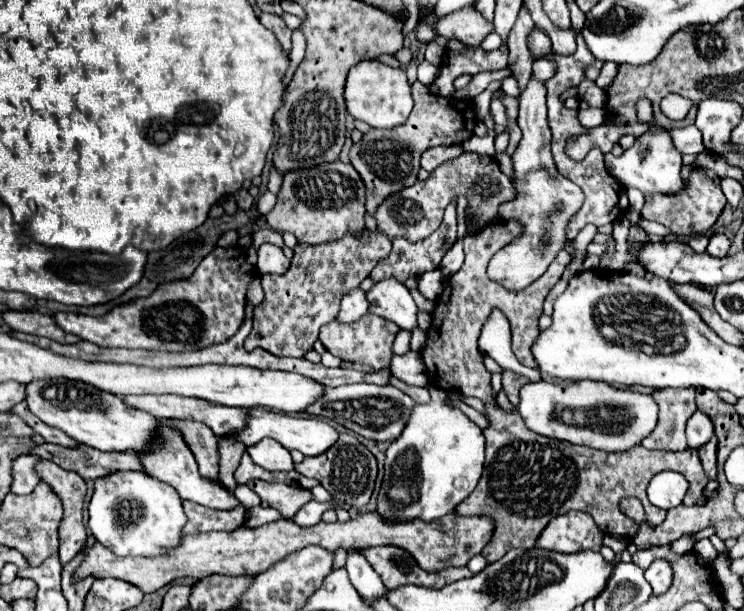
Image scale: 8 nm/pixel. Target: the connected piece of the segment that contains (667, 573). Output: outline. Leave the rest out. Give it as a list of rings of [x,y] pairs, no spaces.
[[[656,560],[648,570],[646,570],[646,580],[650,582],[654,594],[664,594],[670,588],[672,582],[672,568],[666,564],[666,560]]]

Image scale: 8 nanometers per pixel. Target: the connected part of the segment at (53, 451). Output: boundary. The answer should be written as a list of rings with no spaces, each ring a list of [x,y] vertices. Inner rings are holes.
[[[36,444],[32,446],[30,454],[52,460],[60,468],[80,474],[84,480],[96,480],[112,470],[142,470],[138,456],[132,452],[102,452],[84,444],[80,444],[80,448]]]

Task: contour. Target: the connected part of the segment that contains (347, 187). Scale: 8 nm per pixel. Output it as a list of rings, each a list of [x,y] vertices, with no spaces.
[[[338,160],[320,168],[286,174],[278,202],[266,214],[266,220],[274,230],[294,234],[298,244],[326,244],[348,234],[360,238],[364,232],[364,214],[366,186],[352,164]]]

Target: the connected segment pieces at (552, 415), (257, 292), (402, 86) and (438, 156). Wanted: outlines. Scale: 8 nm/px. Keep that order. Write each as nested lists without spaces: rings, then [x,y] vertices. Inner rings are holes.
[[[544,380],[528,382],[520,390],[518,410],[524,424],[536,434],[604,452],[620,452],[632,448],[632,444],[640,444],[640,436],[652,432],[658,416],[656,402],[648,394],[616,390],[610,384],[592,380],[580,380],[568,386],[556,386]]]
[[[258,276],[256,280],[253,280],[248,287],[246,299],[253,306],[258,306],[264,300],[264,291],[261,286],[261,279]]]
[[[362,60],[356,68],[350,70],[346,82],[346,108],[348,112],[372,128],[396,128],[404,124],[412,112],[412,92],[402,68],[392,68],[382,64],[380,60]]]
[[[452,144],[452,146],[434,146],[434,148],[428,148],[422,158],[420,158],[420,164],[423,169],[428,172],[432,172],[435,168],[438,168],[444,162],[456,158],[462,154],[462,146],[458,144]]]

